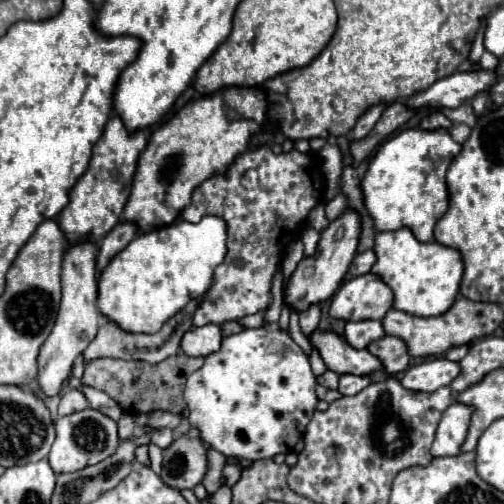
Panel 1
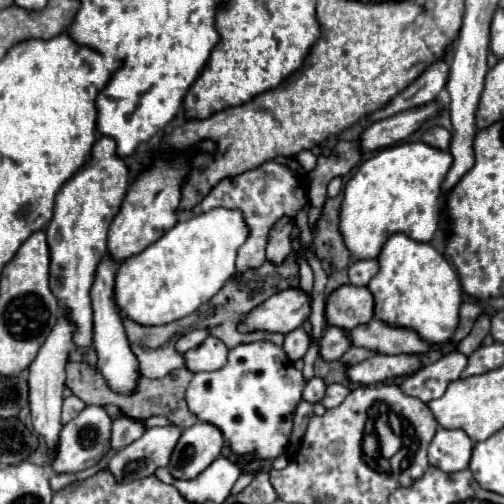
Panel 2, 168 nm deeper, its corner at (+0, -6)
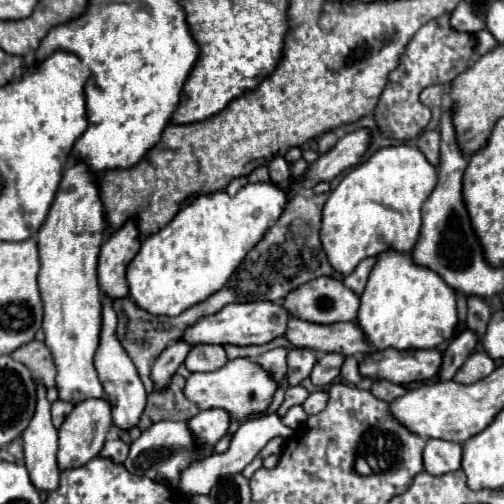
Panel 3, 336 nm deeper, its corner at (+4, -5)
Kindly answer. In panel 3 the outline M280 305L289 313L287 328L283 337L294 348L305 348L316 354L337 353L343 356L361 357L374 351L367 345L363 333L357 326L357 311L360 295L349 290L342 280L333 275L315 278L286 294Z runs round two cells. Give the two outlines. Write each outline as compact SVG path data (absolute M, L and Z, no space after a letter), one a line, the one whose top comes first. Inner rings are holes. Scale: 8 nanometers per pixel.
M329 275L315 278L315 281L306 282L291 290L280 302L280 305L289 313L289 317L300 318L300 320L320 325L330 325L356 321L360 295L349 290L342 280Z
M290 317L283 337L294 348L305 348L316 354L337 353L361 357L374 351L365 342L356 321L320 325Z

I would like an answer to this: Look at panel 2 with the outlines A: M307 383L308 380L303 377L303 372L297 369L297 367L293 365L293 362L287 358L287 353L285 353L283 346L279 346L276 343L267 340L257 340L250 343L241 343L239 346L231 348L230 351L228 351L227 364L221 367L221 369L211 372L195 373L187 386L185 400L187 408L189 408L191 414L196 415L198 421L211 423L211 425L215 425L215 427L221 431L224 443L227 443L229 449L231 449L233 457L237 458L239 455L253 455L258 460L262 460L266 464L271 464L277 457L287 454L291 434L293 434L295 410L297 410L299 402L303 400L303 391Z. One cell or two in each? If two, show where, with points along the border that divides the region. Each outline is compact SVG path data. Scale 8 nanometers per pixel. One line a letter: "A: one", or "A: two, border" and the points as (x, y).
A: one

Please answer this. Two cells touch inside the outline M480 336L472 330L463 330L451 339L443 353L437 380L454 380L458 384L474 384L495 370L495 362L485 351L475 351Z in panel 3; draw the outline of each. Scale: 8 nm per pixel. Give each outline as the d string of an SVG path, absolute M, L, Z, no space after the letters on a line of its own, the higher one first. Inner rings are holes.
M463 330L460 334L451 339L449 347L443 353L443 363L441 365L437 380L449 381L456 374L458 368L467 360L467 357L475 351L475 347L480 340L480 336L472 330Z
M473 351L458 368L452 379L458 384L474 384L474 382L489 376L495 370L495 365L485 351Z

